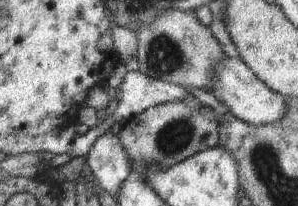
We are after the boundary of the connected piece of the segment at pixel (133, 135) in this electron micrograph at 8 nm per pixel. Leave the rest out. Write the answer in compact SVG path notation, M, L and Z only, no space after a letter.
M190 95L185 99L150 107L146 112L129 119L118 133L125 151L131 160L134 177L147 182L147 176L154 169L173 167L175 164L199 152L220 146L220 116L211 107L203 106L198 98Z

